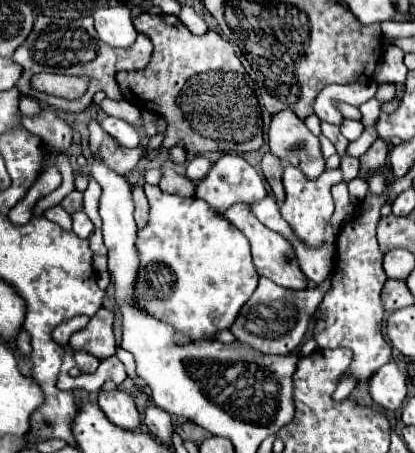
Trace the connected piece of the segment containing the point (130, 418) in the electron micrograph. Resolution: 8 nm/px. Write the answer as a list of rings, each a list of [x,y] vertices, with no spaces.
[[[122,390],[112,392],[100,392],[98,394],[98,406],[106,414],[106,418],[124,430],[136,430],[140,426],[140,414],[136,410],[134,400],[124,394]]]

